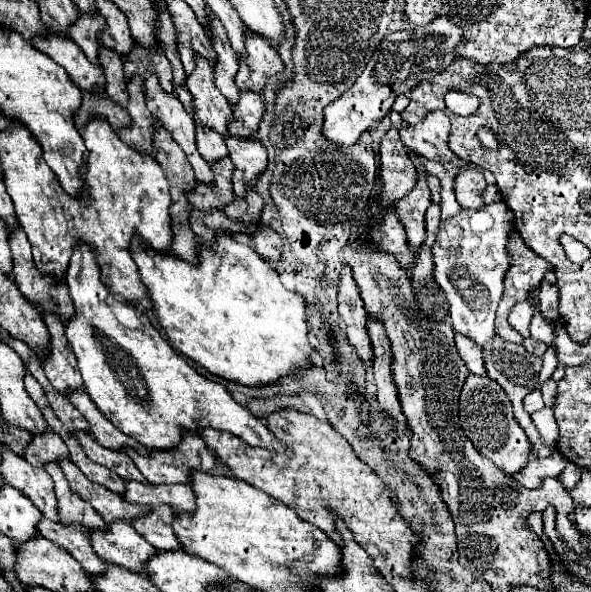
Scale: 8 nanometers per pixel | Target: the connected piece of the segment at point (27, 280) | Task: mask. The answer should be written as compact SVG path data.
M17 226L13 232L9 230L9 246L13 254L13 270L11 276L17 282L19 290L27 300L31 300L37 310L49 310L57 314L61 320L73 316L73 302L65 282L55 280L51 274L41 274L35 268L31 246L27 242L25 232Z

